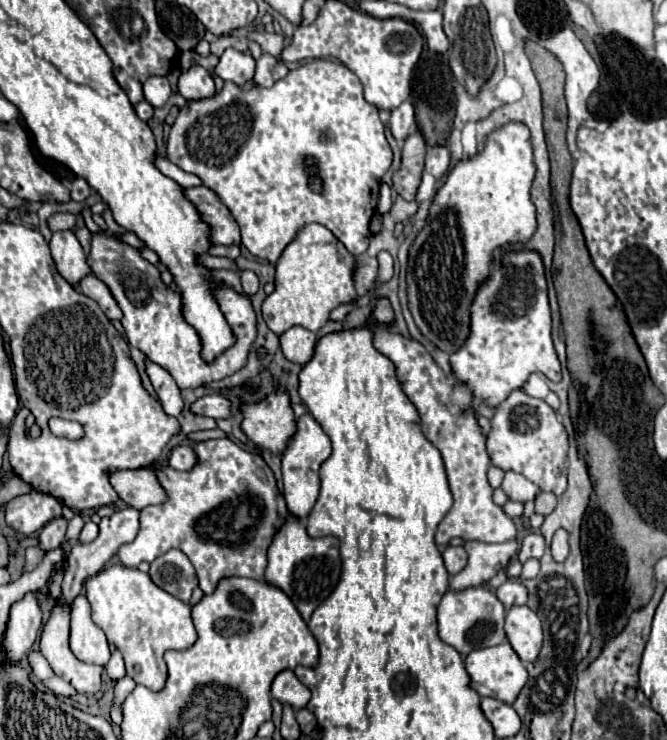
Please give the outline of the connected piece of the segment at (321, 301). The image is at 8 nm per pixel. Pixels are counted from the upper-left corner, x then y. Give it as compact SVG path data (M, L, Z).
M308 224L298 232L296 240L286 246L276 262L274 292L262 302L264 322L274 334L282 334L292 326L304 326L310 332L318 332L336 306L356 298L352 270L354 256L336 240L336 236L320 224Z

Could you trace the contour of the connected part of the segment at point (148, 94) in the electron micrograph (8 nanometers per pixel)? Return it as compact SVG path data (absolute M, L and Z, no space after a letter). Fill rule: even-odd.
M150 76L144 82L144 98L146 102L150 102L154 108L160 108L166 104L166 100L170 98L172 90L168 84L166 76Z

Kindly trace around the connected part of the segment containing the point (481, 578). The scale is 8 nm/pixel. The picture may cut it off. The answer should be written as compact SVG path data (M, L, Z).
M468 540L464 550L468 552L468 564L460 574L452 576L450 590L464 590L464 586L484 586L498 574L498 570L508 566L510 558L518 550L518 542L510 540L502 544L486 544Z

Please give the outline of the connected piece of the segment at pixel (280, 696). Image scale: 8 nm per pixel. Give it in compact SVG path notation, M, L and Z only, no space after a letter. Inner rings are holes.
M282 670L272 682L272 698L292 708L304 708L310 698L310 690L296 678L292 670Z

